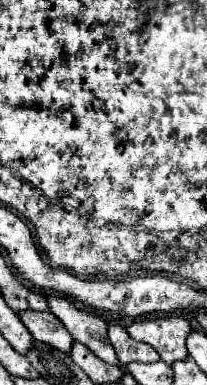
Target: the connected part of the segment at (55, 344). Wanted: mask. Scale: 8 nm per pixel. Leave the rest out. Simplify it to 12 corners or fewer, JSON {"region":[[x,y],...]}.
{"region":[[19,312],[37,342],[65,354],[71,334],[51,312]]}

